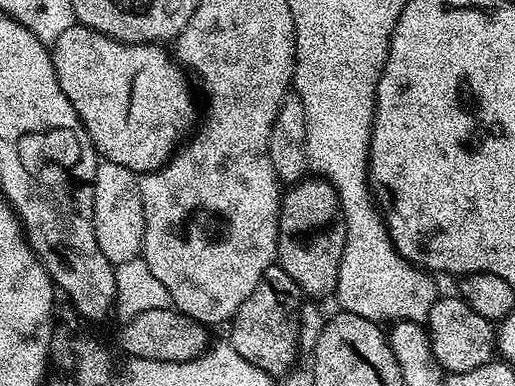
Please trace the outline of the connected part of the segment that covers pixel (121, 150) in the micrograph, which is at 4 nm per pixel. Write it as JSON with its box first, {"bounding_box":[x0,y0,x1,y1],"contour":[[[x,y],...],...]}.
{"bounding_box":[50,23,173,174],"contour":[[[74,23],[50,48],[58,86],[62,86],[62,94],[70,98],[97,153],[104,160],[126,166],[126,170],[137,174],[152,172],[155,170],[152,164],[161,168],[173,155],[169,148],[160,148],[160,144],[168,144],[168,140],[152,140],[152,144],[148,144],[148,140],[140,140],[140,132],[136,132],[136,128],[148,132],[148,124],[152,124],[156,116],[124,116],[124,84],[134,84],[130,80],[136,78],[144,60],[150,64],[152,54],[158,54],[160,47],[159,44],[123,44],[85,24]]]}

